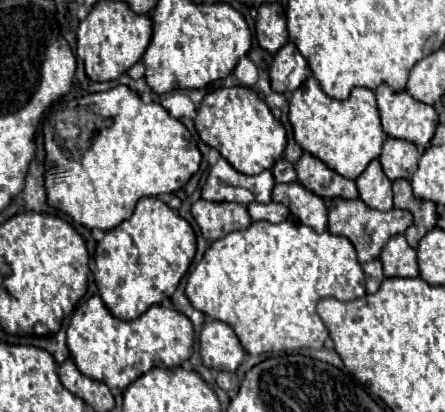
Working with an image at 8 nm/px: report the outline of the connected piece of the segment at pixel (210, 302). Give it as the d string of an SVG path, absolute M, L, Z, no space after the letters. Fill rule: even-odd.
M254 221L244 231L228 233L206 249L202 261L194 267L186 283L186 297L190 299L192 307L230 325L250 355L322 349L328 331L316 313L316 303L326 297L354 301L364 295L364 271L356 259L352 243L346 237L330 235L328 231L316 233L298 221L282 221L278 225L268 221Z

